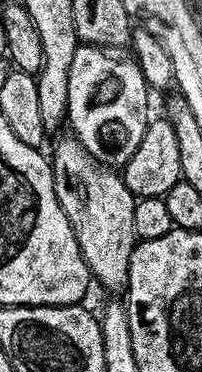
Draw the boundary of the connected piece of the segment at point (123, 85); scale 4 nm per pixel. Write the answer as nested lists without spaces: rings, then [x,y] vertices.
[[[80,44],[73,52],[73,64],[69,64],[69,104],[66,125],[70,133],[82,144],[85,152],[108,168],[121,168],[137,152],[141,136],[145,136],[149,115],[147,115],[147,94],[149,87],[134,57],[118,58],[118,53],[101,46]]]

